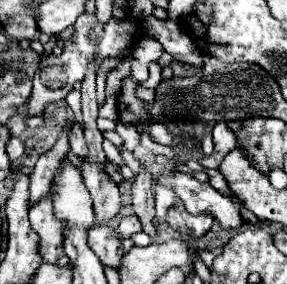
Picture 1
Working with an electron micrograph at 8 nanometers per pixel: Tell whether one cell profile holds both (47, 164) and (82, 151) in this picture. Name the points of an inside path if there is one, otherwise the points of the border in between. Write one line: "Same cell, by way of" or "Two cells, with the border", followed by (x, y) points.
Two cells, with the border (70, 155), (69, 136), (74, 122)

